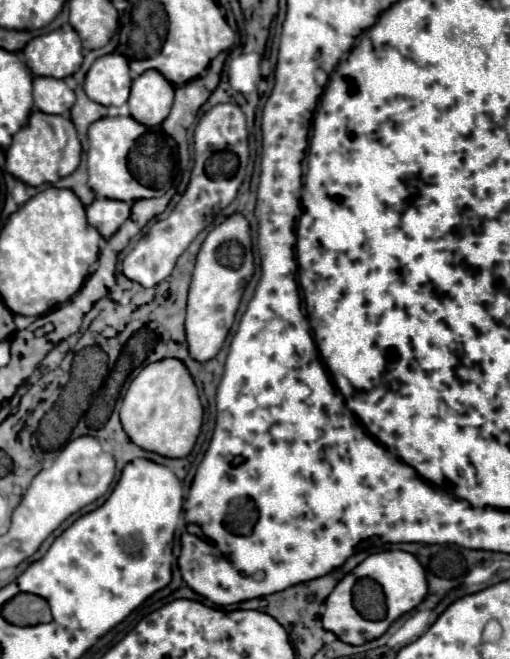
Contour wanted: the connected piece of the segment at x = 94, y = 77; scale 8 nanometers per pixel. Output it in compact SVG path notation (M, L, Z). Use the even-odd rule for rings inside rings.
M113 52L92 64L84 80L84 90L88 98L102 106L122 106L128 100L130 84L129 60Z

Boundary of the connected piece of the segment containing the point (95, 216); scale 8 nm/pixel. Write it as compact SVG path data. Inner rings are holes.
M96 198L90 206L86 206L88 224L94 226L104 238L110 238L130 216L128 202L116 202L108 198Z

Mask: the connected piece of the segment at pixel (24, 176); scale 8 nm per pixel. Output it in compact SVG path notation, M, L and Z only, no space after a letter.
M34 110L28 126L14 134L14 142L6 150L6 170L28 186L40 186L44 182L54 184L78 168L80 154L82 146L70 118Z

